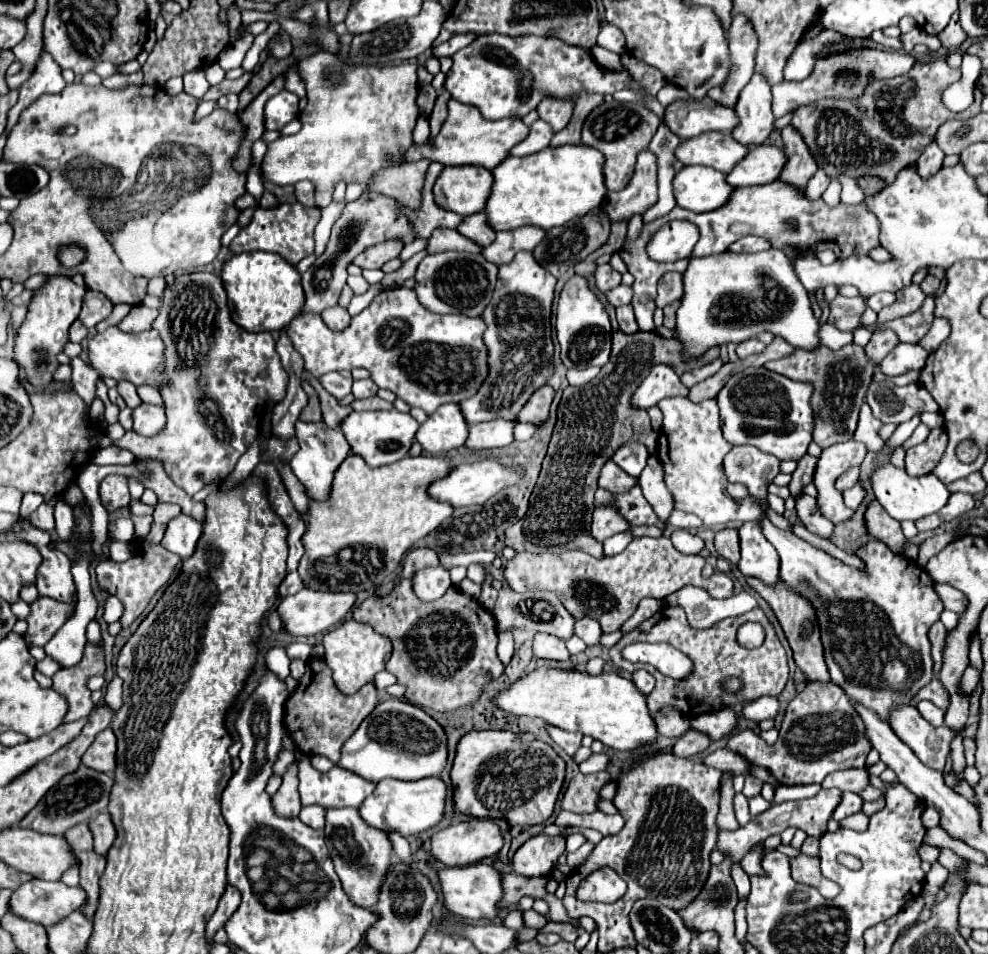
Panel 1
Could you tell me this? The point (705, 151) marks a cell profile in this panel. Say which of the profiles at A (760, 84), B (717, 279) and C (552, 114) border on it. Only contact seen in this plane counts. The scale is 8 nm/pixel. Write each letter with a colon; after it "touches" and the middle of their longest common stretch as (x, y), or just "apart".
A: touches (738, 141)
B: apart
C: apart

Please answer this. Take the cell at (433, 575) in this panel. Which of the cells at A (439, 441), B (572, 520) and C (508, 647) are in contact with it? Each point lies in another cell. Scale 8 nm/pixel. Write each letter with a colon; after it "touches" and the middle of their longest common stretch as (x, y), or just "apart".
A: apart
B: apart
C: apart

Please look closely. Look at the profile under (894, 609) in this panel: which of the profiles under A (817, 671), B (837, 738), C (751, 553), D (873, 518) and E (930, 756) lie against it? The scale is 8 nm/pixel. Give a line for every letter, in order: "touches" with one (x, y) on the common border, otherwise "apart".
A: touches (816, 622)
B: touches (842, 690)
C: touches (774, 548)
D: touches (886, 546)
E: touches (896, 706)

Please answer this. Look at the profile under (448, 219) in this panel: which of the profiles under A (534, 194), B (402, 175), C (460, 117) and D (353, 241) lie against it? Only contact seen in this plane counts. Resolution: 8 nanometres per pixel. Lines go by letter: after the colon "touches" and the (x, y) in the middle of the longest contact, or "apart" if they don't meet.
A: apart
B: touches (420, 192)
C: touches (438, 162)
D: touches (407, 219)

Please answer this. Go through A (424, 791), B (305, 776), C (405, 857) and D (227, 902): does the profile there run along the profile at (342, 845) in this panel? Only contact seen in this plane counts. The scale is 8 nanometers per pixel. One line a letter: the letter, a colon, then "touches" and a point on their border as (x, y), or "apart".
A: touches (369, 824)
B: touches (342, 807)
C: touches (392, 847)
D: apart

